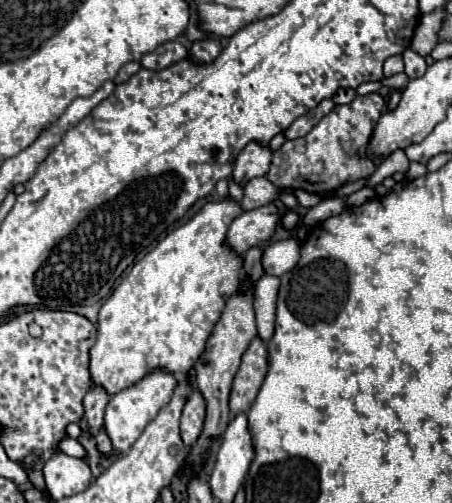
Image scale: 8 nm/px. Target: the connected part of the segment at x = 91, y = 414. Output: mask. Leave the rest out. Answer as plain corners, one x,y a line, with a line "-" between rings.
92,386
90,392
84,396
84,410
86,410
86,420
90,426
90,432
96,434
98,426
104,422
104,408
110,402
110,394
102,386

